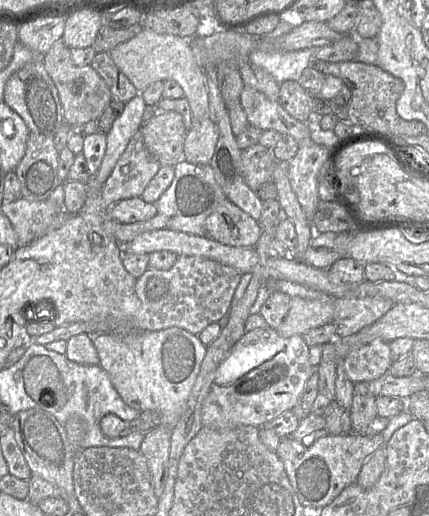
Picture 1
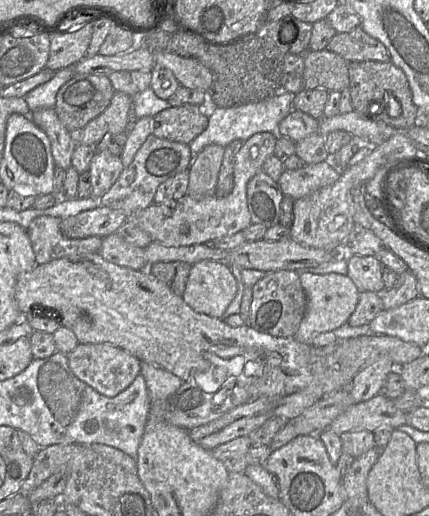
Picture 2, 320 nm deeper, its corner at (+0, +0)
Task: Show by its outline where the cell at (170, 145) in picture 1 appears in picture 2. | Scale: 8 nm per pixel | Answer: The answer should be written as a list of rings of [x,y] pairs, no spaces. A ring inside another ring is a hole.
[[[184,104],[169,107],[153,117],[152,135],[190,144],[209,124],[209,106]]]

